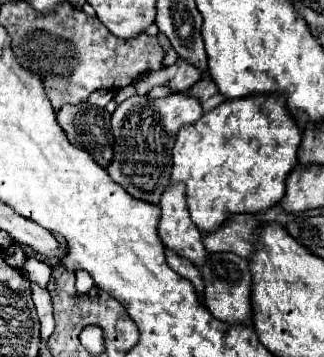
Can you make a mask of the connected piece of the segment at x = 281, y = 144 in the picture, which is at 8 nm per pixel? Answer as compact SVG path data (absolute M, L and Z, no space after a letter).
M251 95L239 101L223 101L223 105L205 113L199 121L183 125L173 149L173 183L187 187L191 221L201 231L215 231L231 213L257 213L277 205L285 195L285 179L297 165L297 149L301 129L291 113L287 113L283 95Z

